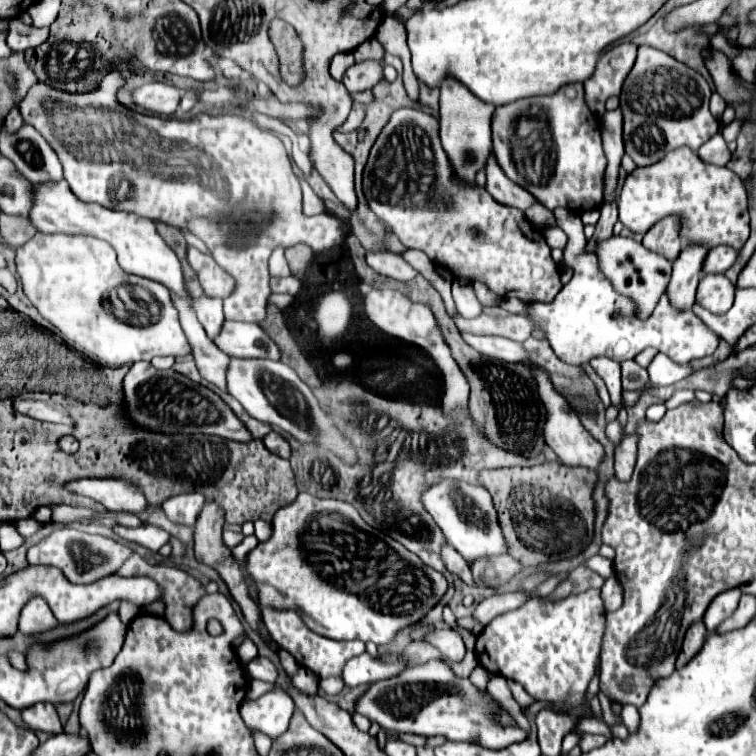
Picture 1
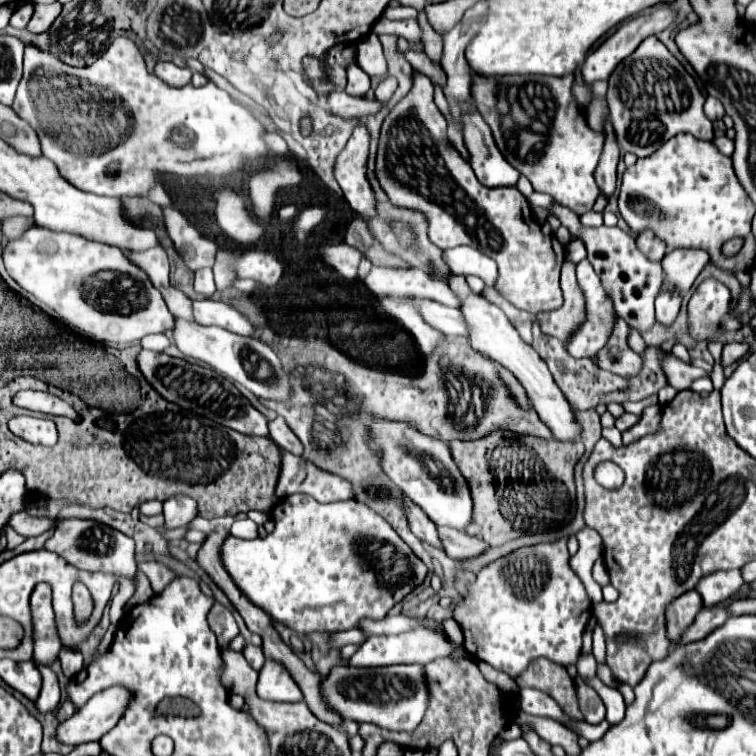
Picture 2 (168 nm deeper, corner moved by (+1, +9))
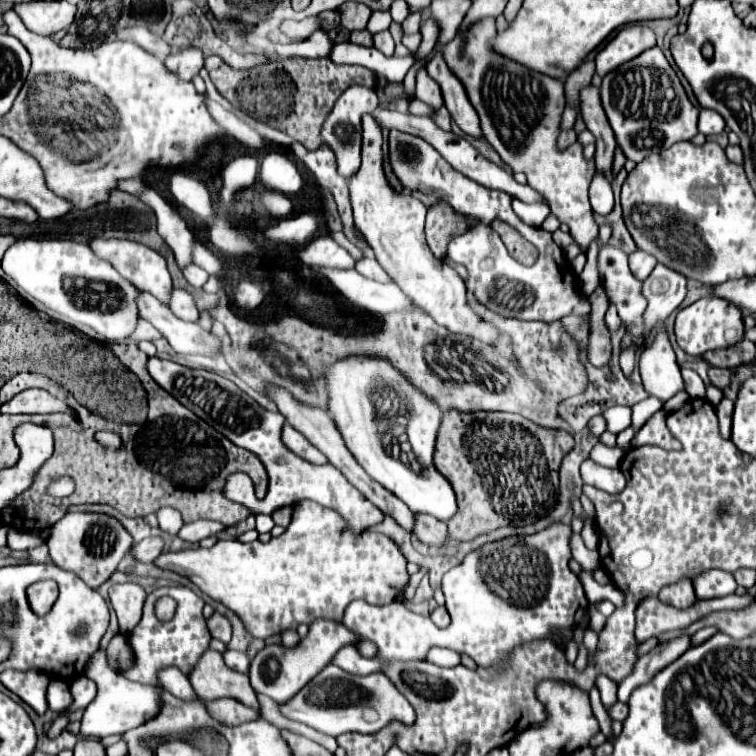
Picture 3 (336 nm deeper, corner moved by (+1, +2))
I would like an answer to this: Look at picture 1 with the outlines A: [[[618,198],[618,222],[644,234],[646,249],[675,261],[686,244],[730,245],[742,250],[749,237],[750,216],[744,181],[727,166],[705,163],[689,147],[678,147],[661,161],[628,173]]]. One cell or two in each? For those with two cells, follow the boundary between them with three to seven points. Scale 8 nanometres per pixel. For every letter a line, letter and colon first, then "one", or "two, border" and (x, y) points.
A: two, border (643, 233), (657, 220), (666, 215), (674, 214), (680, 220), (680, 235), (685, 244)

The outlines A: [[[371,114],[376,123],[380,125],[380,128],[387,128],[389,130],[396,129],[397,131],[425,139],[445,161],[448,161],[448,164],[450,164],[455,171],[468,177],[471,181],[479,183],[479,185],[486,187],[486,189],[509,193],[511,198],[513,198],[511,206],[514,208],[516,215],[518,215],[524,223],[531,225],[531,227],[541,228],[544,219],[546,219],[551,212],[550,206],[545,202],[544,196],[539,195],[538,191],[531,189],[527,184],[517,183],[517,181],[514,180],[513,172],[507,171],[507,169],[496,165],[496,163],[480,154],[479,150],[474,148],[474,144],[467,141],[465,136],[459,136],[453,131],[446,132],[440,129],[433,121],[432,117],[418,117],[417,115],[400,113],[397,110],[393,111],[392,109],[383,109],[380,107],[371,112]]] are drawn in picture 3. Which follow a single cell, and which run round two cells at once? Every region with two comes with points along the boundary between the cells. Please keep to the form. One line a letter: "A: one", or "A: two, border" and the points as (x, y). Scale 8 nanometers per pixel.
A: two, border (513, 198), (515, 197), (528, 203), (544, 202)

